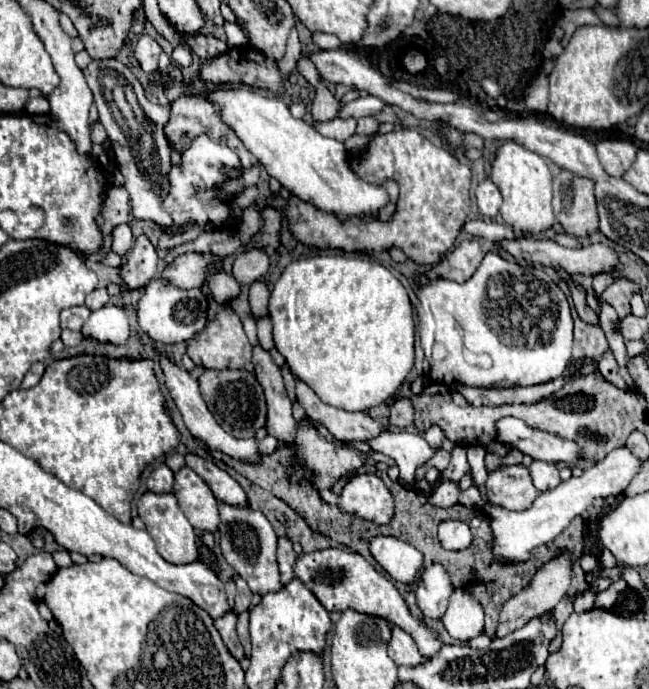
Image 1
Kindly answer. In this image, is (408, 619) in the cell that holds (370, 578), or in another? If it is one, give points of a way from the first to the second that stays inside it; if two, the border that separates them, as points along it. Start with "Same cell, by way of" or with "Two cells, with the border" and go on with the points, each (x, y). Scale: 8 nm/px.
Same cell, by way of (393, 596)

